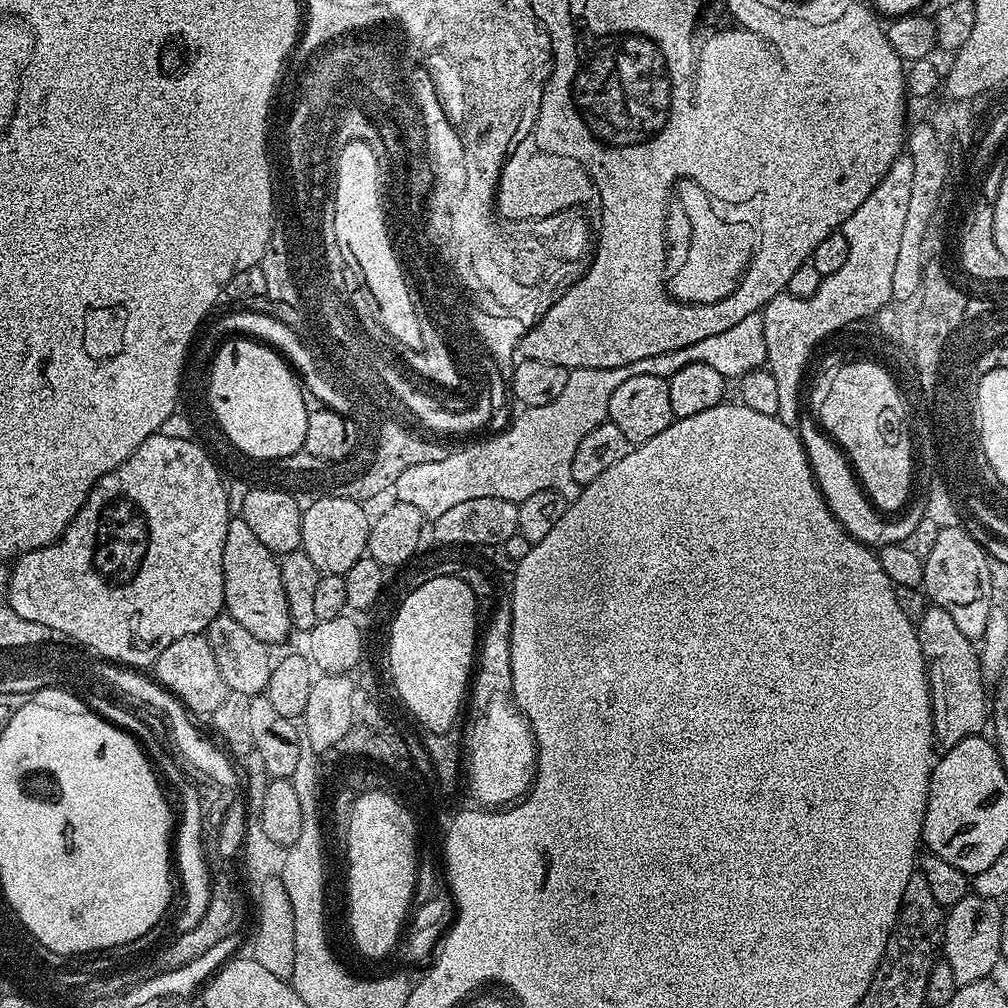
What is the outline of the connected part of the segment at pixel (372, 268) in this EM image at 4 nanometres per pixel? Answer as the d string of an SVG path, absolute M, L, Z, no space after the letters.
M362 140L350 141L338 153L334 160L334 172L338 176L338 206L336 207L336 236L340 236L340 244L360 260L360 268L364 268L364 276L368 276L368 284L372 284L372 292L376 292L376 300L380 307L380 316L384 316L384 324L392 328L395 336L405 342L412 342L417 336L416 318L412 316L411 300L403 268L399 258L392 251L386 238L384 220L381 219L379 199L376 192L386 187L380 180L380 159Z

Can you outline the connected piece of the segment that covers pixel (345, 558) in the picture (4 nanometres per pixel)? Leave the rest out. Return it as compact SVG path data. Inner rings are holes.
M317 495L312 505L303 509L302 550L310 554L310 562L314 562L321 574L343 576L368 551L367 540L370 516L364 513L365 505L359 500Z

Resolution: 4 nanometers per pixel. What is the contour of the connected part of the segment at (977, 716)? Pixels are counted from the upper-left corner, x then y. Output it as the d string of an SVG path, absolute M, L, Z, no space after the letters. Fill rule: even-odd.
M930 606L926 614L922 614L922 622L916 625L918 642L922 646L924 665L928 667L928 690L932 694L932 738L937 753L949 752L962 738L981 735L990 724L990 696L986 691L984 675L980 669L980 654L977 645L954 623L954 618L946 614L946 610Z

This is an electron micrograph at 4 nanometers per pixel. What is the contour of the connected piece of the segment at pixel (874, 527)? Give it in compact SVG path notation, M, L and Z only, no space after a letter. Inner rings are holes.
M808 410L801 411L798 435L804 445L804 453L808 455L811 475L815 476L816 484L828 503L828 508L836 517L836 521L861 544L899 544L904 541L906 534L910 534L910 530L914 530L914 526L918 526L918 522L925 519L924 502L918 502L916 510L891 512L884 509L879 500L876 500L876 496L866 490L864 483L856 477L857 470L842 450L842 441L836 436L828 436L828 428L824 426L819 415Z

